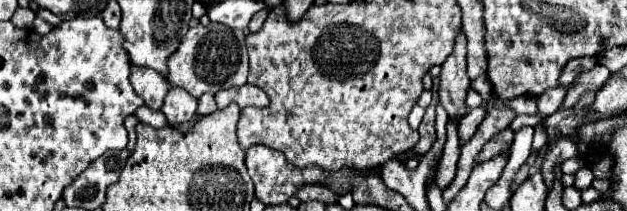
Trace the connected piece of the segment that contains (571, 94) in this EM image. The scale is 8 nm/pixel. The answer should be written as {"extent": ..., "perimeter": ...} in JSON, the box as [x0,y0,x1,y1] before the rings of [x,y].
{"extent":[559,65,611,111],"perimeter":[[[595,65],[595,67],[589,69],[589,71],[581,71],[581,73],[575,77],[575,81],[569,85],[567,95],[565,95],[563,105],[559,107],[559,111],[571,109],[585,91],[599,89],[599,87],[607,81],[609,75],[611,75],[611,71],[607,71],[607,67],[603,67],[603,65]]]}

